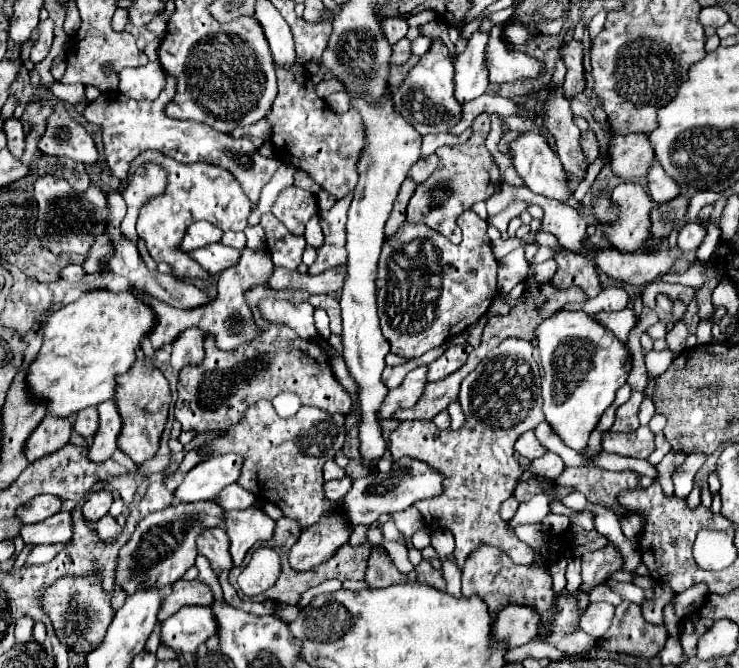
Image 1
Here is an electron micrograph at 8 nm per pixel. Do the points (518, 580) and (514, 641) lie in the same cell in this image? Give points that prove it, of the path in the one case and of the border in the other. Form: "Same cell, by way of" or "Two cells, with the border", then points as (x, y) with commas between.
Two cells, with the border (494, 616), (499, 614), (505, 607), (518, 603), (532, 606), (538, 614), (541, 614), (541, 621), (543, 623)

